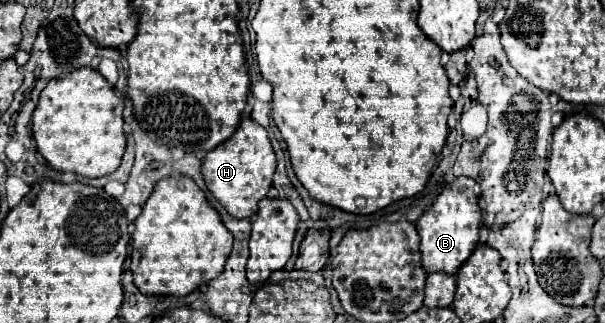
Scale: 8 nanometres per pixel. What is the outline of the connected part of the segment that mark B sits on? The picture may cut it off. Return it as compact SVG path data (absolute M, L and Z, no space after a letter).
M466 176L454 178L442 188L434 204L416 220L416 230L420 234L422 266L426 272L450 272L456 274L458 268L468 260L470 252L478 244L478 228L482 224L476 182Z

